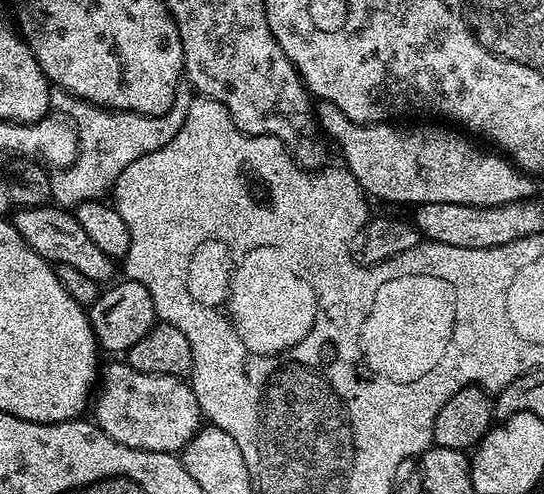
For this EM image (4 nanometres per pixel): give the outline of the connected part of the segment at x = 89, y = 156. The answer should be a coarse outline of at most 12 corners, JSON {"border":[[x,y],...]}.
{"border":[[59,91],[78,156],[50,172],[53,203],[103,199],[136,158],[168,146],[191,99],[164,115],[115,112]]}

